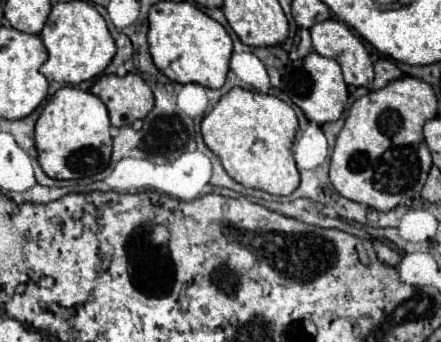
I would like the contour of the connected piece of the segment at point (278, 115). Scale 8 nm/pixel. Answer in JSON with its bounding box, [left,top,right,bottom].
[200,87,300,195]

